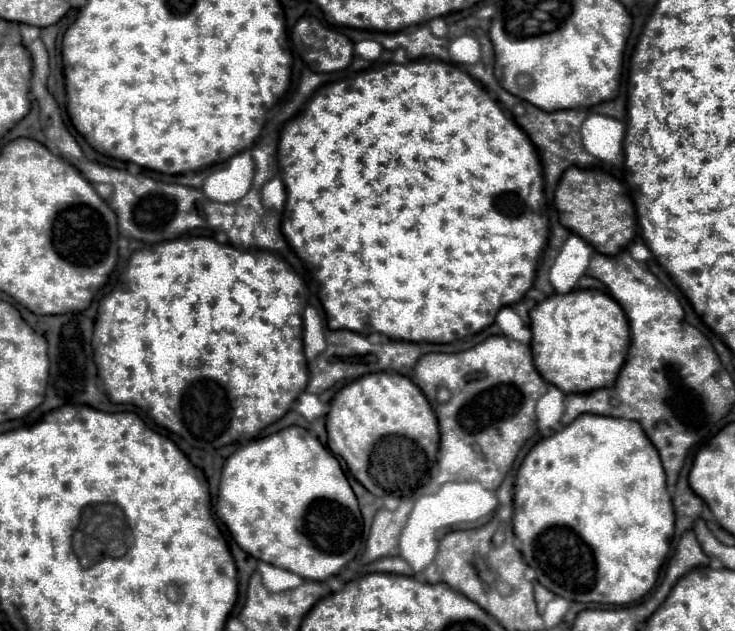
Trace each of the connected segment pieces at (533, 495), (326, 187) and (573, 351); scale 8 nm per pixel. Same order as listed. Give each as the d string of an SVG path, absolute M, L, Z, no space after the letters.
M581 414L575 418L569 426L561 428L549 438L543 438L537 442L531 452L525 456L517 480L515 480L515 514L513 514L513 528L515 536L521 542L521 554L523 560L535 570L537 580L549 588L553 594L563 596L573 602L599 602L599 604L629 604L635 600L641 600L657 582L657 574L661 564L665 562L669 554L669 542L673 536L673 524L675 524L675 512L671 504L671 496L667 492L665 484L665 470L659 458L659 452L649 442L645 432L635 420L623 420L613 416L597 416L597 414Z
M417 60L407 64L389 62L379 68L363 70L353 78L321 86L301 116L287 120L281 126L277 162L287 190L281 228L293 250L315 268L315 278L321 284L319 298L331 330L347 328L359 334L379 332L393 340L447 344L491 326L495 314L503 306L519 302L533 286L537 262L549 236L547 218L527 204L533 182L543 176L539 152L535 152L529 136L505 116L489 92L455 64L441 60Z
M601 290L551 294L531 310L531 352L537 372L565 394L613 386L629 348L629 324L615 298Z

